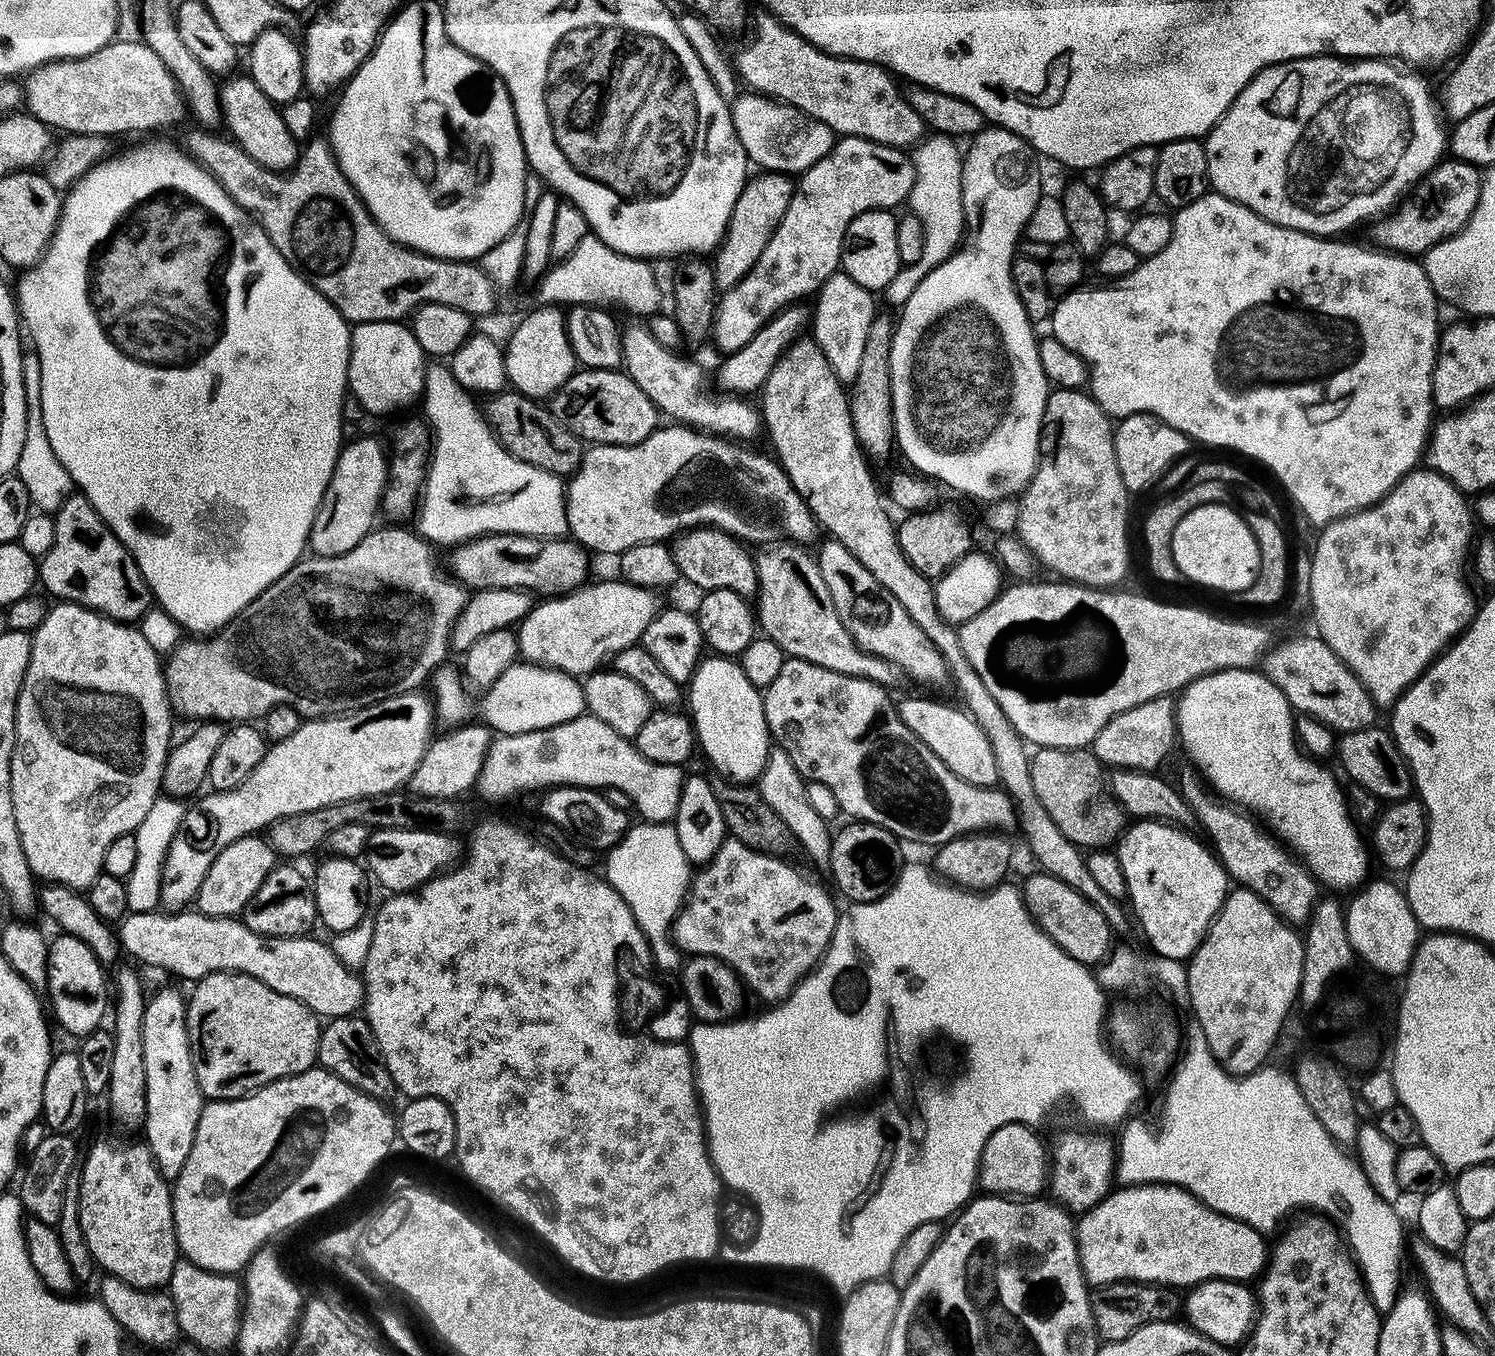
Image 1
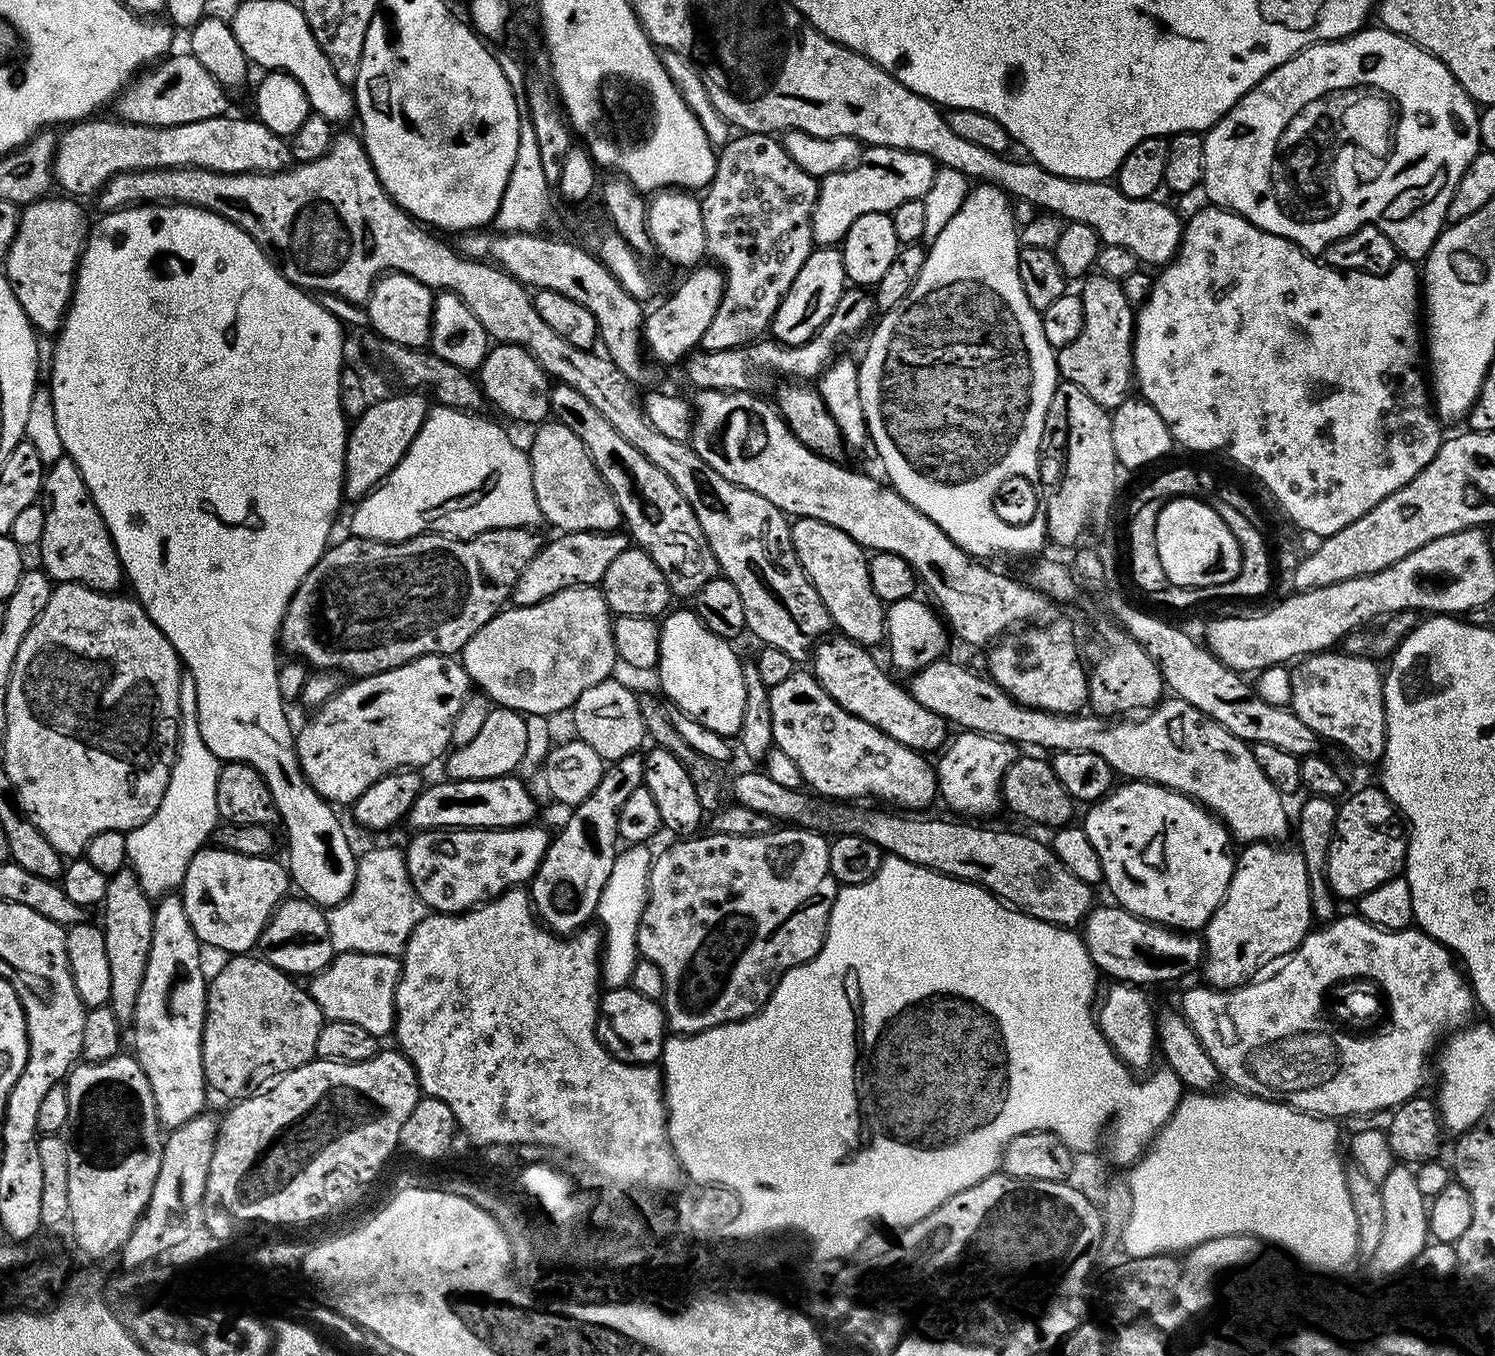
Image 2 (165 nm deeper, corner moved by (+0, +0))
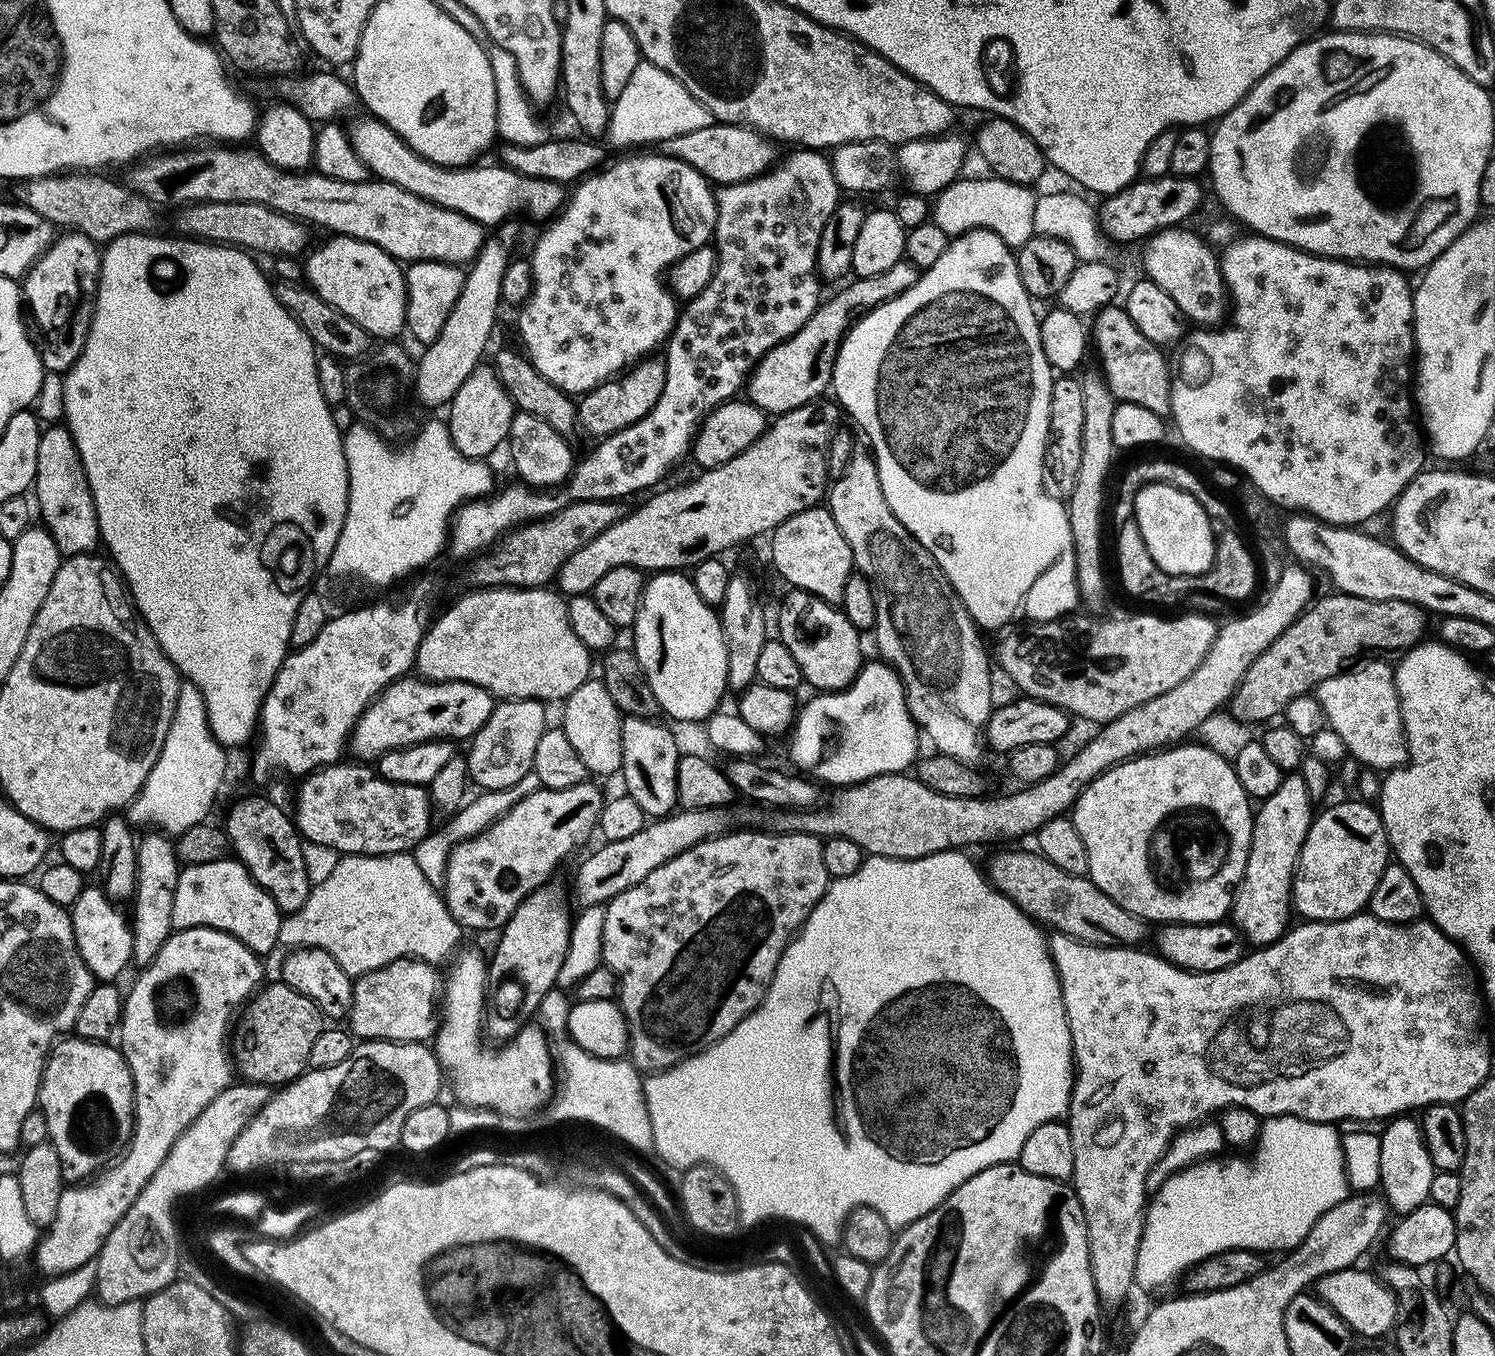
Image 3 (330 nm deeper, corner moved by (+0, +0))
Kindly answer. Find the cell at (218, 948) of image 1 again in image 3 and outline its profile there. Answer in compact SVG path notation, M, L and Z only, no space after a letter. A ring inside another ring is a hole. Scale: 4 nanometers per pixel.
M417 958L390 962L373 972L355 977L352 985L352 1008L346 1020L353 1037L365 1040L428 1042L438 1027L438 997L442 976L433 965Z

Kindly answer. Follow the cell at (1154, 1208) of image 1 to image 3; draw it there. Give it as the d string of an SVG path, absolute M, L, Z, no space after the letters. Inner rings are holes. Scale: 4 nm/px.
M1353 1266L1343 1268L1334 1274L1326 1274L1321 1280L1315 1281L1314 1292L1320 1297L1320 1301L1334 1310L1346 1326L1357 1337L1365 1336L1372 1340L1375 1336L1384 1336L1396 1327L1396 1295L1390 1291L1375 1271L1363 1272L1363 1267Z

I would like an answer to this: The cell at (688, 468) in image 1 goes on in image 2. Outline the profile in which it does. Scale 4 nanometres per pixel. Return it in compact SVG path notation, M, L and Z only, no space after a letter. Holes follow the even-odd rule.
M555 422L541 423L533 432L532 448L527 453L541 517L561 533L617 531L622 521L616 499L582 446L582 438L570 426Z

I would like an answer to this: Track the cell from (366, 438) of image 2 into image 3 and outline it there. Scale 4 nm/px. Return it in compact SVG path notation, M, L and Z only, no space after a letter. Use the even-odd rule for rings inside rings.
M505 222L495 229L496 232L487 237L486 243L472 261L464 277L462 294L458 294L458 302L454 302L454 310L450 310L450 318L446 318L446 326L442 326L442 334L433 344L427 345L424 352L418 356L418 363L414 368L414 396L420 399L428 408L443 409L458 394L462 382L474 374L476 368L481 367L484 351L488 348L488 339L492 336L492 331L496 328L496 315L502 309L502 274L506 274L510 261L513 259L512 247L516 244L516 239L520 236L520 228L516 222Z

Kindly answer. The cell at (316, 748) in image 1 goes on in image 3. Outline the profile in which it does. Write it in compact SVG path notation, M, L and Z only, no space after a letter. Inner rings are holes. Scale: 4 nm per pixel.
M401 678L384 689L352 727L350 752L372 762L395 748L408 748L427 740L467 741L490 718L494 697L482 686L461 680Z

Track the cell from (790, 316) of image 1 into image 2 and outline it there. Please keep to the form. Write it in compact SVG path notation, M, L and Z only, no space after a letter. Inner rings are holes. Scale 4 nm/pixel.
M816 246L806 258L802 270L790 282L790 290L782 298L770 325L771 339L788 348L802 346L818 334L818 330L834 314L842 294L846 290L844 254L836 246Z

